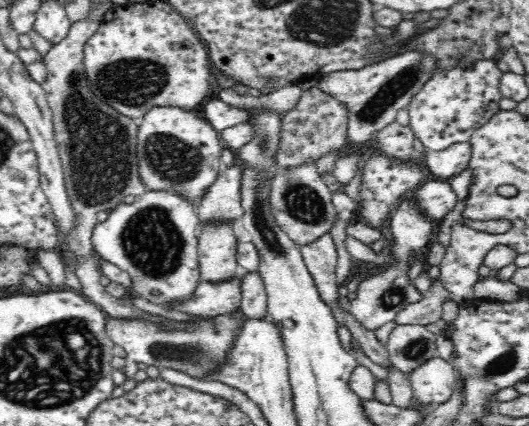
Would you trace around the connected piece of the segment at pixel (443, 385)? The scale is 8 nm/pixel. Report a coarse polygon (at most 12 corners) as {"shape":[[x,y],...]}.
{"shape":[[439,356],[409,373],[414,399],[444,404],[456,377]]}

